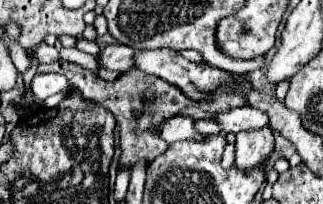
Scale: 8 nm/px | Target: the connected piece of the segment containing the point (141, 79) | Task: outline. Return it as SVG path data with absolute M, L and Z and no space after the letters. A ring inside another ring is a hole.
M57 61L57 63L51 63L51 65L39 65L39 73L47 73L47 71L65 75L67 81L73 83L73 89L83 95L81 100L87 107L95 105L92 101L99 101L99 105L107 105L107 109L111 109L115 113L115 119L117 119L117 125L119 125L119 147L121 147L119 171L121 169L131 171L133 165L139 163L139 161L143 161L145 167L147 167L153 159L157 159L161 153L165 153L169 143L159 137L159 127L161 127L163 121L177 117L177 113L181 109L184 110L179 116L193 117L197 120L211 119L217 113L243 105L243 97L235 97L235 93L227 93L227 89L223 89L223 93L215 93L213 101L189 101L187 97L183 97L183 93L179 93L179 89L175 85L169 85L155 75L147 77L147 73L143 73L139 69L119 75L115 81L103 81L103 79L99 79L97 73L83 69L75 63L67 63L67 61Z

